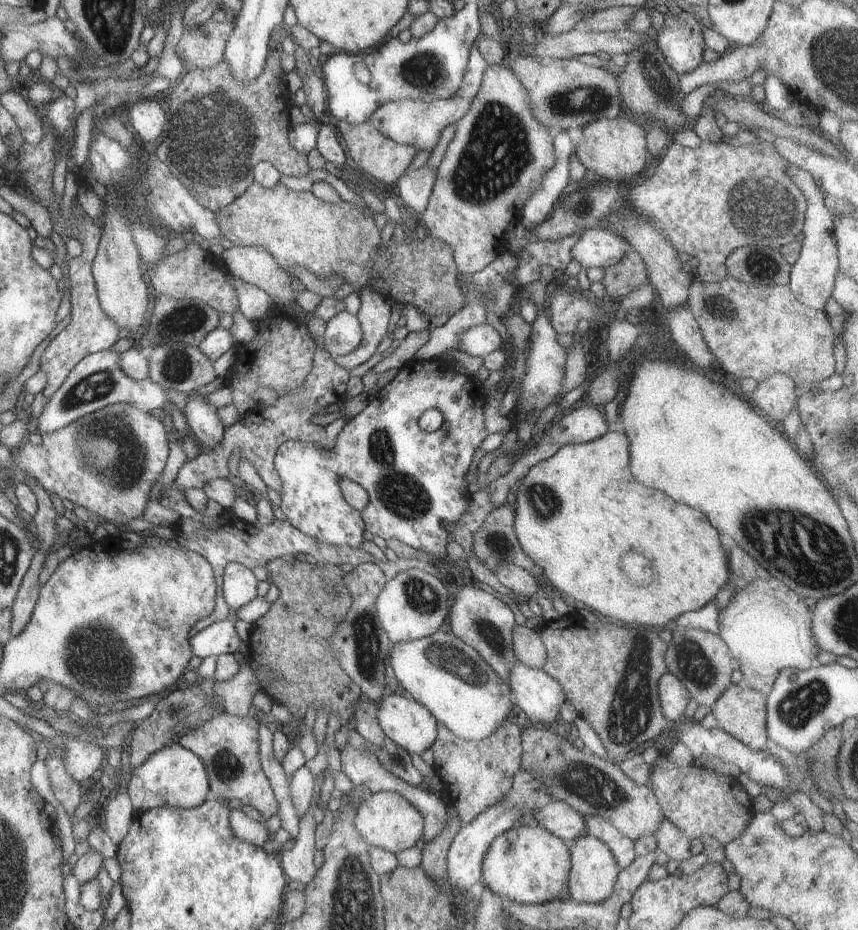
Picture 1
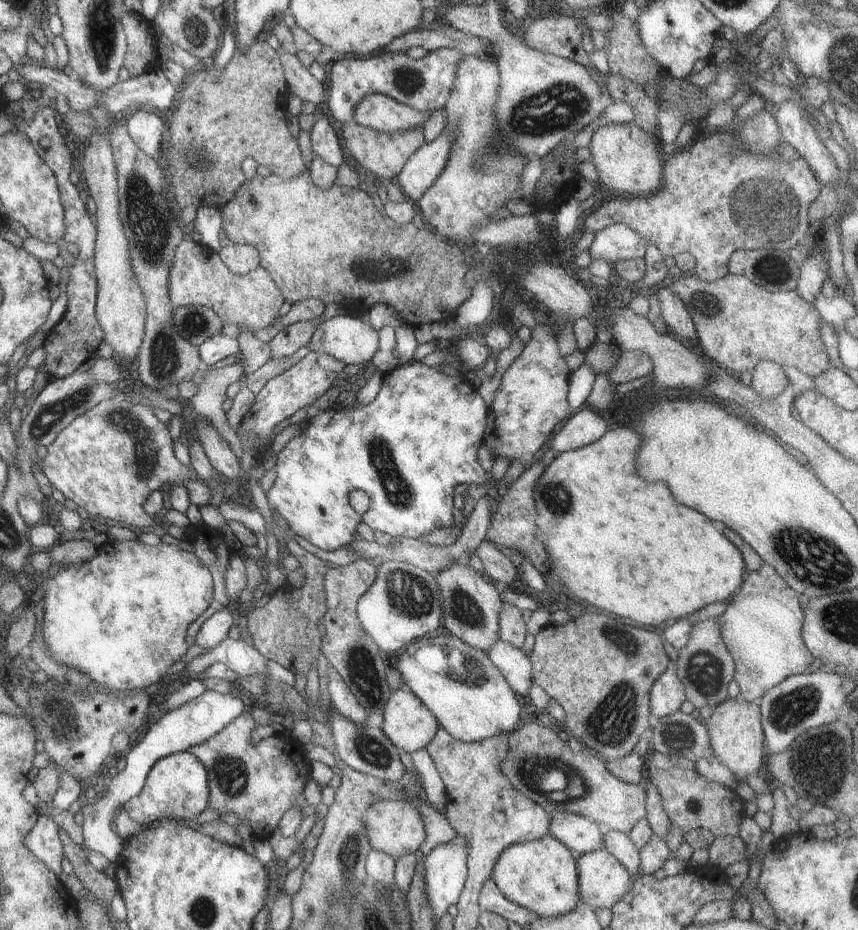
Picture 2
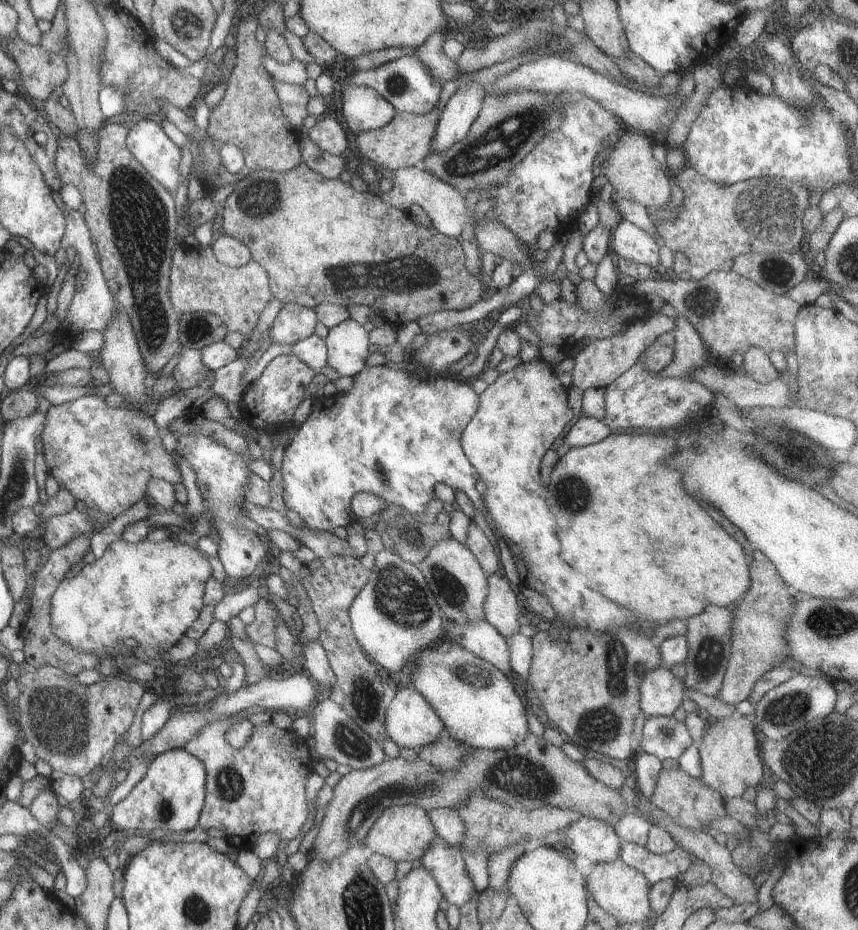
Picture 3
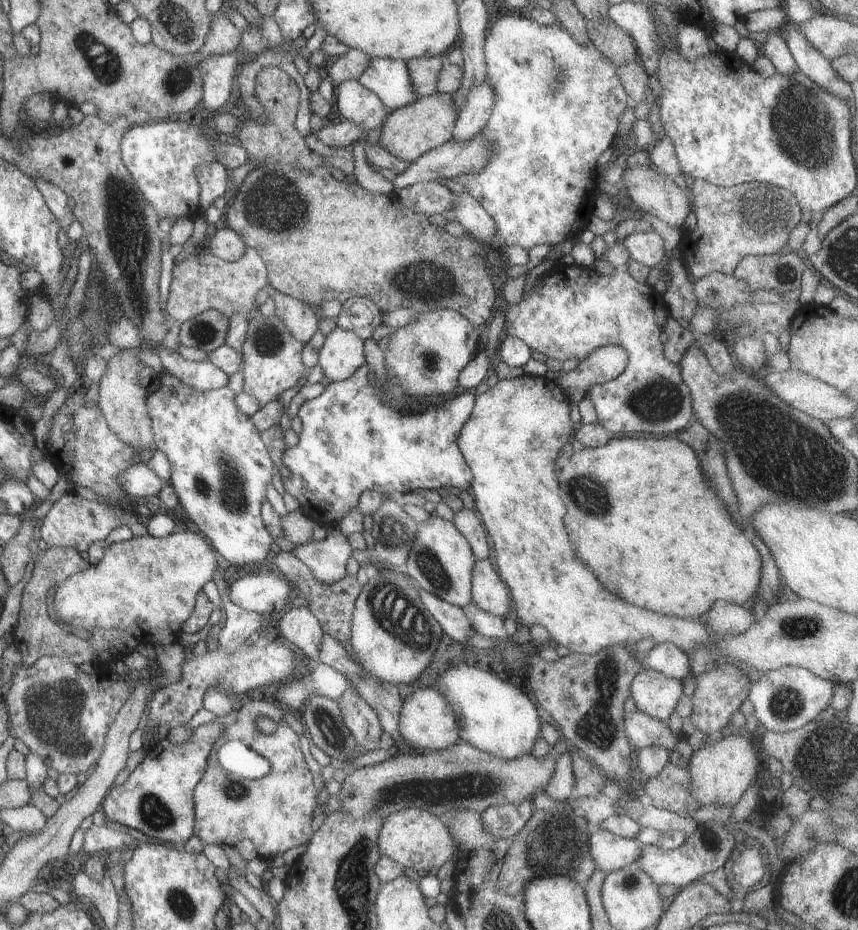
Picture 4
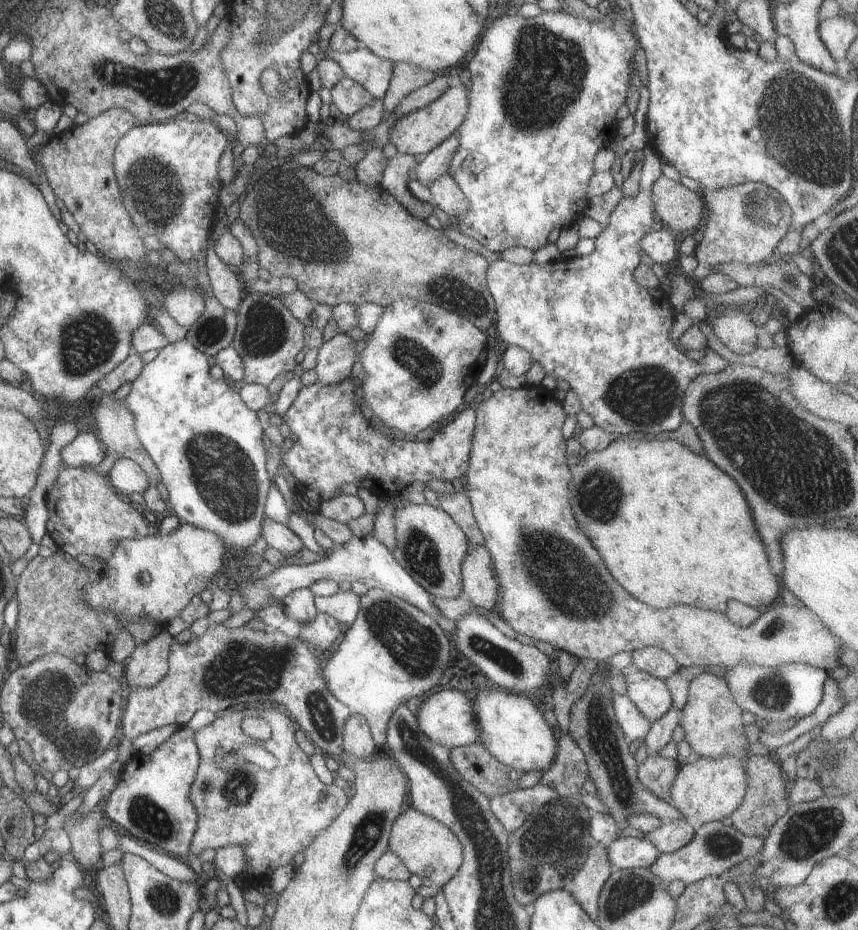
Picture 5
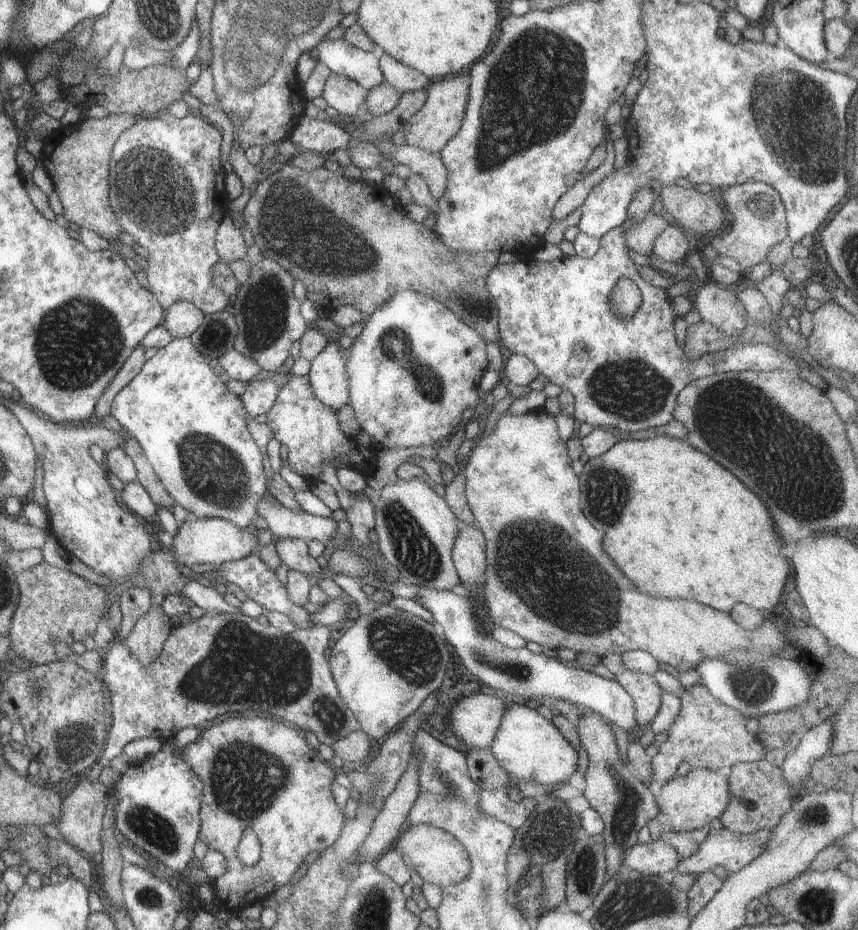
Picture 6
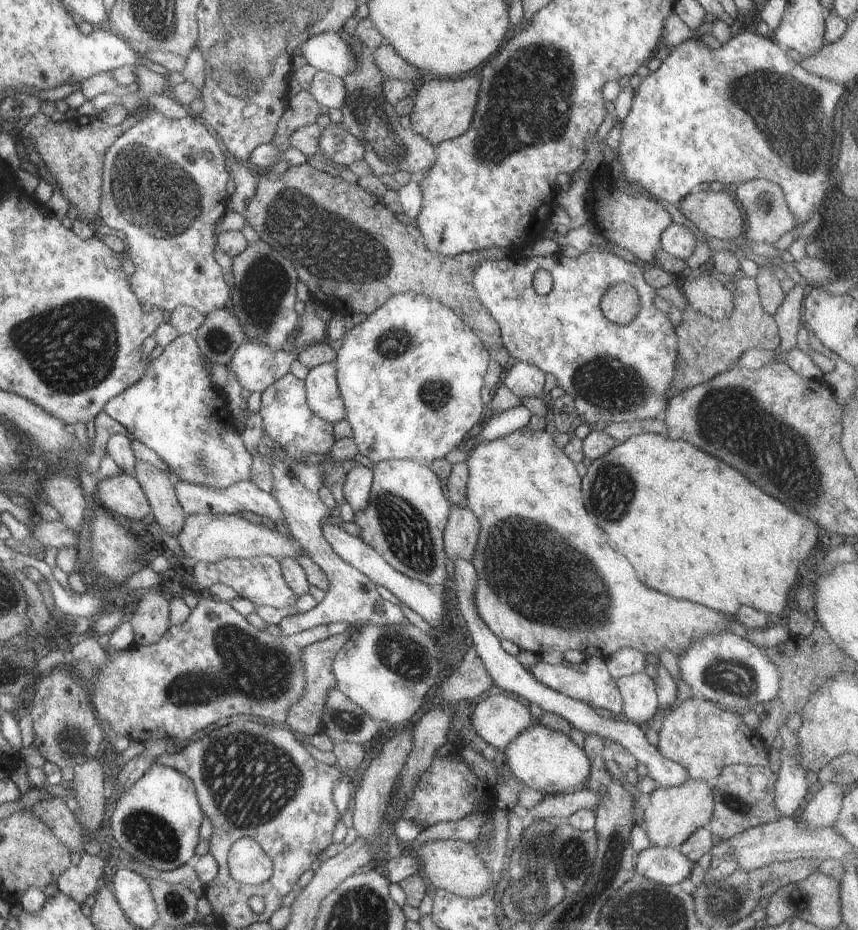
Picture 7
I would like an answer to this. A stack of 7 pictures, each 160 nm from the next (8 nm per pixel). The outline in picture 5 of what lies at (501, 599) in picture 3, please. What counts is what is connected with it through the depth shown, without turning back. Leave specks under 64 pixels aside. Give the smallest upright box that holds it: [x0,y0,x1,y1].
[461,545,501,611]

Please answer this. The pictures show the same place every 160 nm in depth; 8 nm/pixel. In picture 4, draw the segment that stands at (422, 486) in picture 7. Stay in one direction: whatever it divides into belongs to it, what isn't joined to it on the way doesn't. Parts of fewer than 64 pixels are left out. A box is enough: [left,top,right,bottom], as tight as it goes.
[404,513,476,608]

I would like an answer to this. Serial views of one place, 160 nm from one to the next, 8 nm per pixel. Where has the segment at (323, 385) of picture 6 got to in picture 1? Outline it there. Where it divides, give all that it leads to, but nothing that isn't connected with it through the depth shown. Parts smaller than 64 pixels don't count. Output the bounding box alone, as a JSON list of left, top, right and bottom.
[323,311,364,357]

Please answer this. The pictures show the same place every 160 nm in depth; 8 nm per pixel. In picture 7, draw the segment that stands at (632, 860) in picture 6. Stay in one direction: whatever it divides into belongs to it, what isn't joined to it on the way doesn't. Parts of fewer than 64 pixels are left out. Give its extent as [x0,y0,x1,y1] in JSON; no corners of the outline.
[635,844,695,885]

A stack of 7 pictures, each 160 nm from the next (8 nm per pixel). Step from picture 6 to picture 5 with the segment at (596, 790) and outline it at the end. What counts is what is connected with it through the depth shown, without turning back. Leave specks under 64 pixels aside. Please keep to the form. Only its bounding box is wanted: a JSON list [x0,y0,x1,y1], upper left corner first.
[569,664,686,828]

